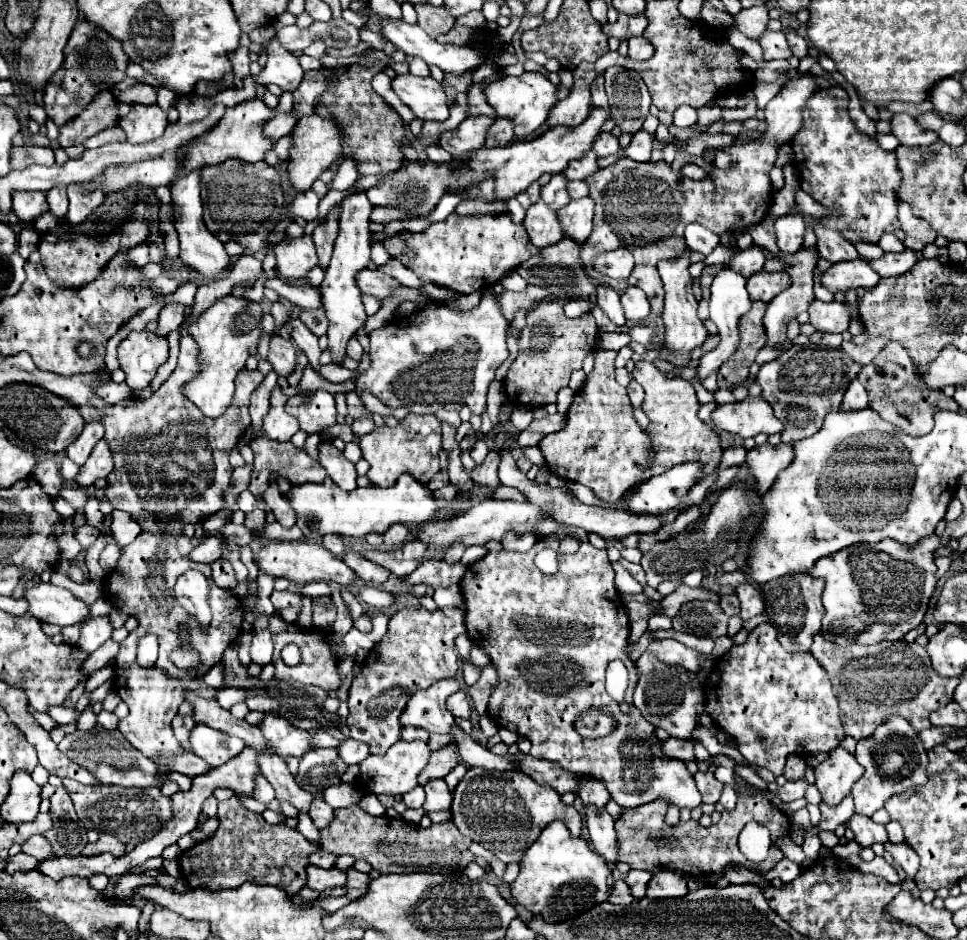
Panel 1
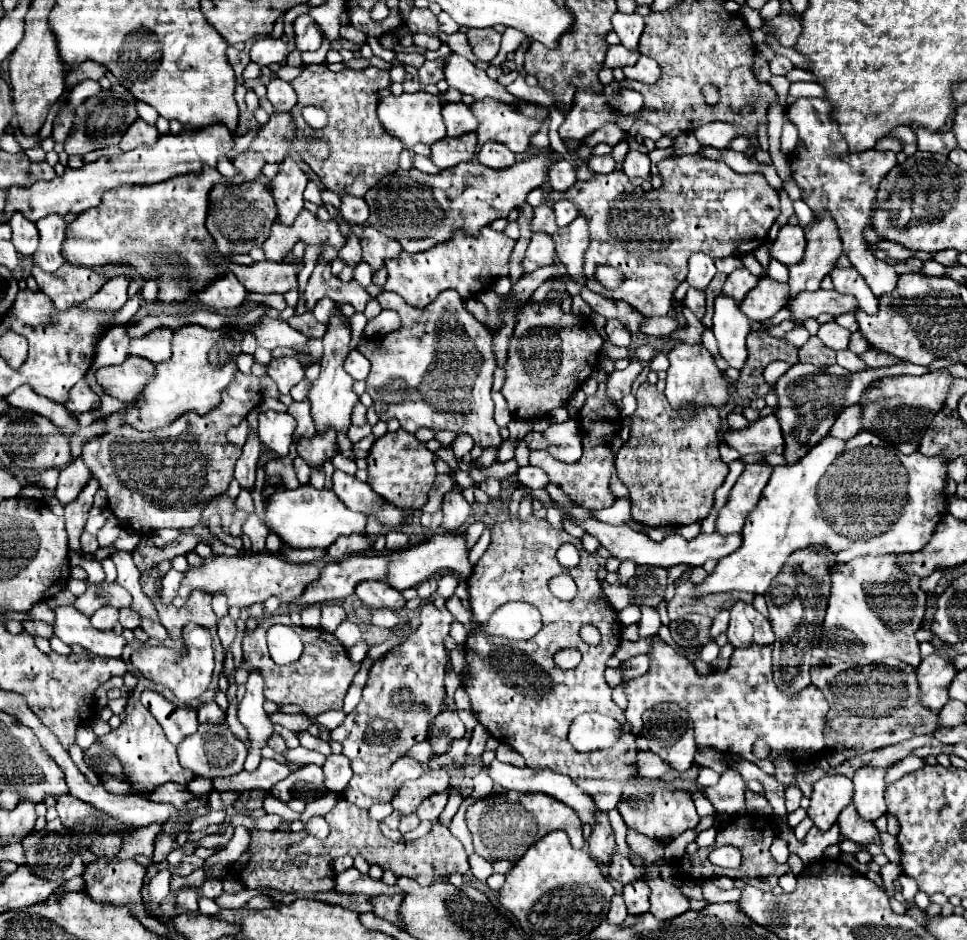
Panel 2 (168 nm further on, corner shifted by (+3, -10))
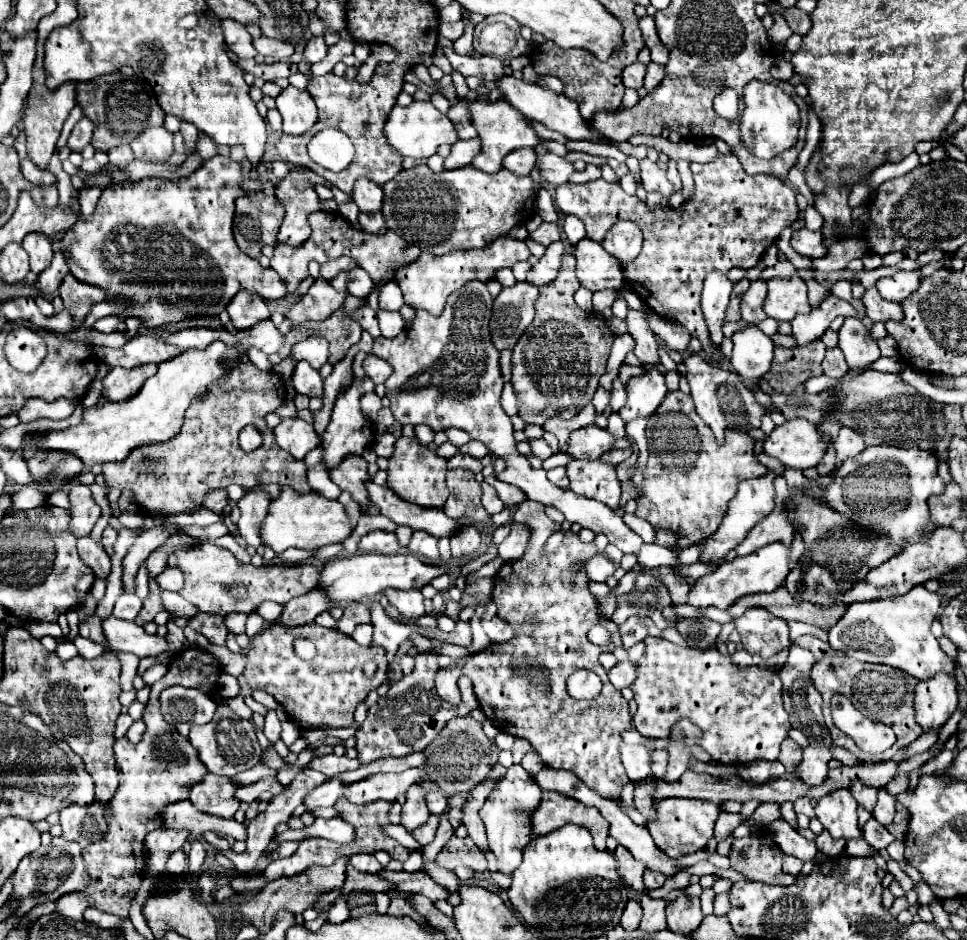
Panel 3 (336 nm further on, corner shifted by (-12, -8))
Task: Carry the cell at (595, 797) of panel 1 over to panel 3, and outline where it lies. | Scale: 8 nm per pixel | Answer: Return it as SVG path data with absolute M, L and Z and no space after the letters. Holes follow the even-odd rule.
M616 847L614 851L616 855L616 861L618 861L618 873L620 877L626 881L626 885L630 889L634 889L636 893L646 893L646 887L644 887L644 881L642 881L642 875L644 875L644 865L640 865L640 861L636 861L628 849L624 847Z

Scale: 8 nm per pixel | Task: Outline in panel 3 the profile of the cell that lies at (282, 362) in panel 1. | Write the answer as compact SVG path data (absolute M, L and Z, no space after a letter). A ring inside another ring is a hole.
M300 361L296 365L292 383L300 395L306 395L306 397L322 397L324 395L320 373L316 369L312 369L306 361Z

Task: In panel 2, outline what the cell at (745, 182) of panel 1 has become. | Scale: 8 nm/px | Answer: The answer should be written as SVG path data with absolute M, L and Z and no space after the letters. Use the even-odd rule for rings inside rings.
M701 153L693 155L675 155L663 161L663 185L659 189L645 191L643 187L631 185L625 171L613 171L607 175L595 175L589 181L577 181L565 193L551 193L551 201L571 199L579 213L589 221L591 245L585 253L585 277L587 287L595 293L601 293L609 299L623 299L639 309L645 317L675 317L673 311L673 291L687 277L687 259L693 251L705 251L713 259L717 257L741 257L755 251L767 239L771 223L779 217L779 195L767 183L761 173L739 175L723 161L713 161ZM607 263L623 271L625 281L619 289L609 291L593 279L595 265Z

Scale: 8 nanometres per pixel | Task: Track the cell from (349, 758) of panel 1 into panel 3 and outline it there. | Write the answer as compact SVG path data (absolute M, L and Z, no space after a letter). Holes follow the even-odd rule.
M330 777L326 779L320 787L316 787L312 793L308 793L304 797L304 805L306 805L306 811L314 811L316 807L330 807L338 801L338 797L344 793L344 787L340 783L338 777Z

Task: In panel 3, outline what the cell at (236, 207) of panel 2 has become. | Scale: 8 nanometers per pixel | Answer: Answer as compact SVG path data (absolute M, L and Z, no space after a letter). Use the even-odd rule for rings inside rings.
M258 191L238 197L234 217L234 237L238 247L252 259L258 259L264 245L276 245L282 217L284 205L276 201L274 195L268 197Z

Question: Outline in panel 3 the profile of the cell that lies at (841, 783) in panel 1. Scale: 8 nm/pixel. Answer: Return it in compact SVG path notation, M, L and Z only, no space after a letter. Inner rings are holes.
M838 789L824 795L816 805L816 817L832 837L842 839L862 839L856 817L856 799L850 789Z

